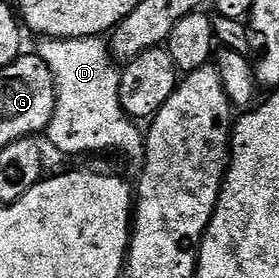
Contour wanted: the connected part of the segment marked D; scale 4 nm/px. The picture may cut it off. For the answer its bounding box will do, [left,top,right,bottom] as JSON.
[36,37,146,169]

